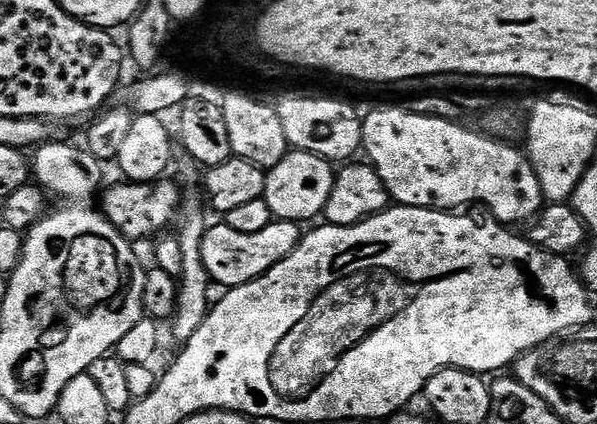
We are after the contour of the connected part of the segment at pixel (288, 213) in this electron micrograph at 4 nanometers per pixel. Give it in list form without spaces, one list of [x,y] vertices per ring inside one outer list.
[[[288,150],[283,160],[267,171],[267,184],[262,199],[269,205],[271,214],[276,220],[306,224],[306,219],[315,219],[318,215],[320,218],[326,212],[336,174],[336,168],[319,155],[308,151]]]

